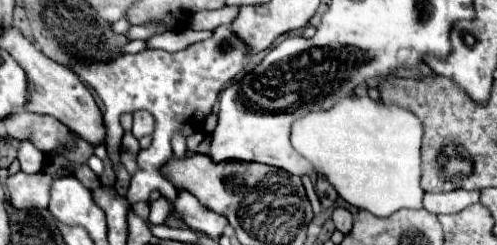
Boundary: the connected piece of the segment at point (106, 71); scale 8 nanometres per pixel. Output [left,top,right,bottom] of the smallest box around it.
[69,25,247,211]

